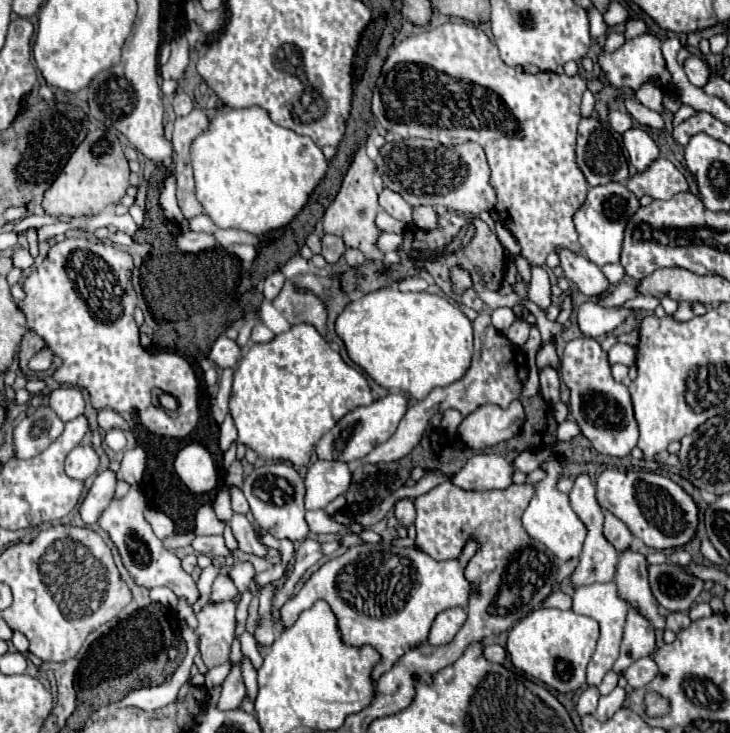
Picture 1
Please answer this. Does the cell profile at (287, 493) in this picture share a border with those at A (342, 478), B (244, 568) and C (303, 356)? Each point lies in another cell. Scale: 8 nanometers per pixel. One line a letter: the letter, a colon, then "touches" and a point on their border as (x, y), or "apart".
A: touches (305, 492)
B: apart
C: touches (286, 462)

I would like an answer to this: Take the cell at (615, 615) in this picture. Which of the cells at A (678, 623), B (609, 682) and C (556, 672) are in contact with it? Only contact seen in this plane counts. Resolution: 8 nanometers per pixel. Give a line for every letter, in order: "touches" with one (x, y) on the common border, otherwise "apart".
A: apart
B: touches (603, 677)
C: touches (596, 641)

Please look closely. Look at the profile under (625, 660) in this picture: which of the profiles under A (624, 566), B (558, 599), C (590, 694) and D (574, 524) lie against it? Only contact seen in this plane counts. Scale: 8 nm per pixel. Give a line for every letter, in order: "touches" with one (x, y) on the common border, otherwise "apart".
A: touches (645, 617)
B: apart
C: apart
D: apart

